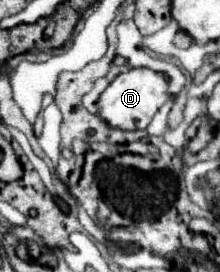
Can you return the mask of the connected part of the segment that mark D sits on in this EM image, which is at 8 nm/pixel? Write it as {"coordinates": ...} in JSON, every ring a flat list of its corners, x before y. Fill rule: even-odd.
{"coordinates":[[129,69,125,73,119,73,109,87,101,93,99,105,101,105,101,119,105,119,111,127,119,129,145,129,153,115,169,101,169,83,165,73,153,71,153,69]]}

